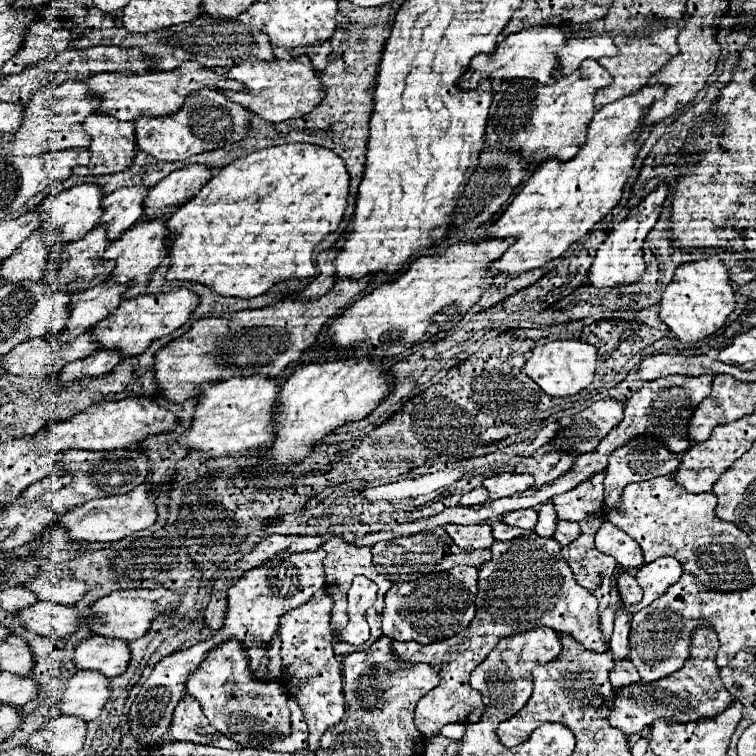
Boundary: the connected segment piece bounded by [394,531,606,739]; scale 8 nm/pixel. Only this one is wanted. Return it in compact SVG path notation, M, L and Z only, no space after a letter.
M534 531L510 541L496 541L492 545L492 559L480 565L476 619L468 625L468 631L454 635L432 645L420 645L416 641L398 643L394 651L408 663L428 663L438 673L440 683L428 691L416 705L414 723L428 739L436 737L446 723L476 723L484 715L482 693L470 685L470 671L482 663L498 641L512 637L520 631L550 627L558 635L572 635L580 645L590 651L606 651L606 643L598 629L598 601L580 587L568 563L560 555L562 545L552 537L540 537Z

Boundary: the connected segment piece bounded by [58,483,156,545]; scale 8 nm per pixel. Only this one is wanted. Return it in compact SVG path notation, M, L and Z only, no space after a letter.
M142 483L140 487L136 487L134 491L124 493L124 495L86 501L84 505L74 507L74 509L66 511L64 515L60 515L58 521L68 531L68 537L72 541L104 545L104 543L112 543L112 541L120 541L120 539L132 535L134 531L150 527L156 521L156 509L154 509L154 503L148 499L148 487Z

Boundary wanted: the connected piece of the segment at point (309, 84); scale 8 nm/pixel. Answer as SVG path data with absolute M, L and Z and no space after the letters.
M300 55L292 61L282 61L282 59L256 61L256 63L244 61L228 69L226 77L240 81L244 85L244 91L220 91L220 93L224 93L230 101L240 103L250 113L256 113L272 123L306 115L322 101L322 83L318 81L318 73L312 69L310 59L306 55Z

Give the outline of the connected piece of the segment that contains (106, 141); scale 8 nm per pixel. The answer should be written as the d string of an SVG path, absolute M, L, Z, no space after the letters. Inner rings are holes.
M88 115L86 121L82 123L84 131L90 135L90 147L88 151L92 153L88 165L80 165L74 169L76 175L104 175L104 173L116 173L124 171L136 155L136 141L134 141L134 121L120 121L110 115Z

